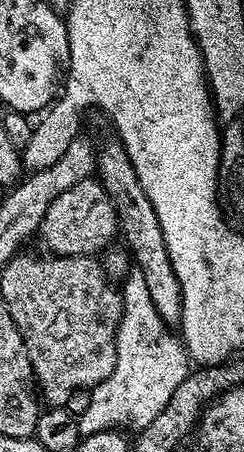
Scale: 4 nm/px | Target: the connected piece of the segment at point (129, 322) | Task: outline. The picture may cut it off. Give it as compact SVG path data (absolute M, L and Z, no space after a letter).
M135 264L129 267L120 291L124 308L115 338L114 372L89 391L89 407L77 419L82 436L124 428L120 426L126 424L134 432L144 430L164 410L175 389L190 372L190 359L183 341L166 330L164 319L150 299L146 278Z

